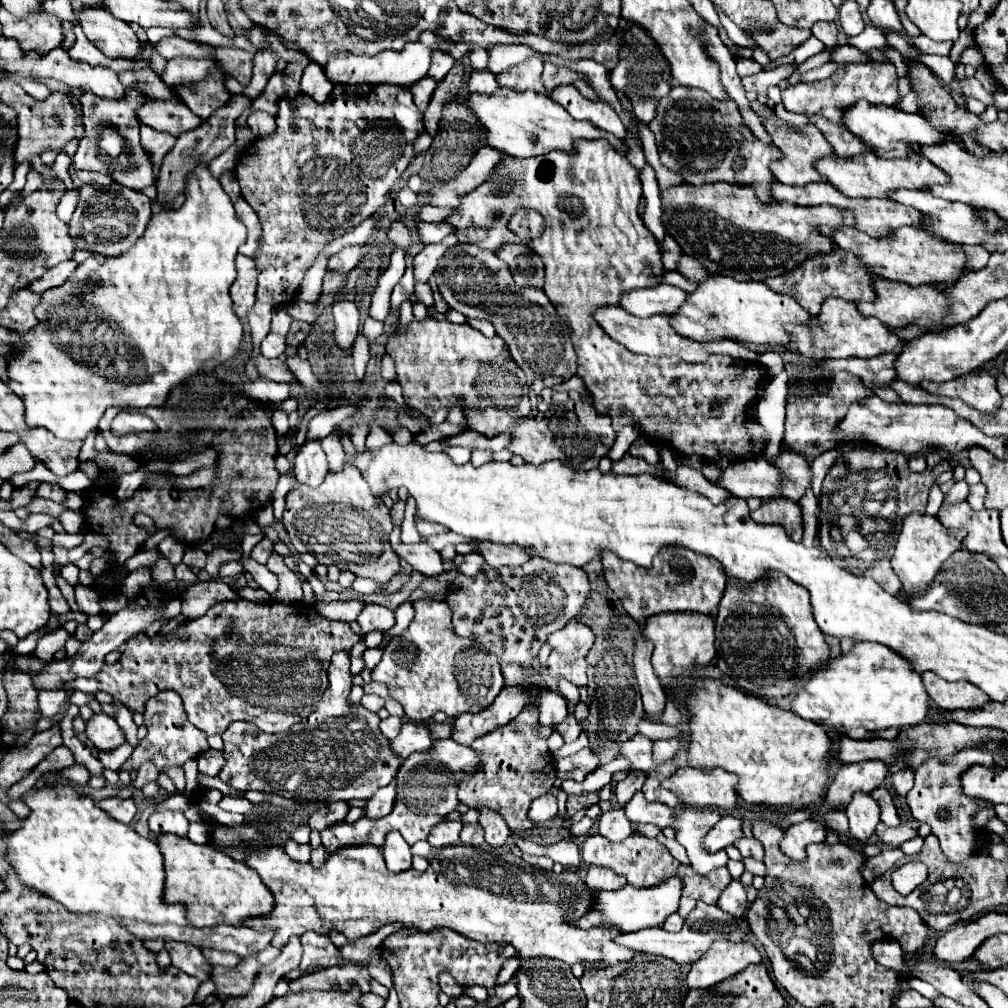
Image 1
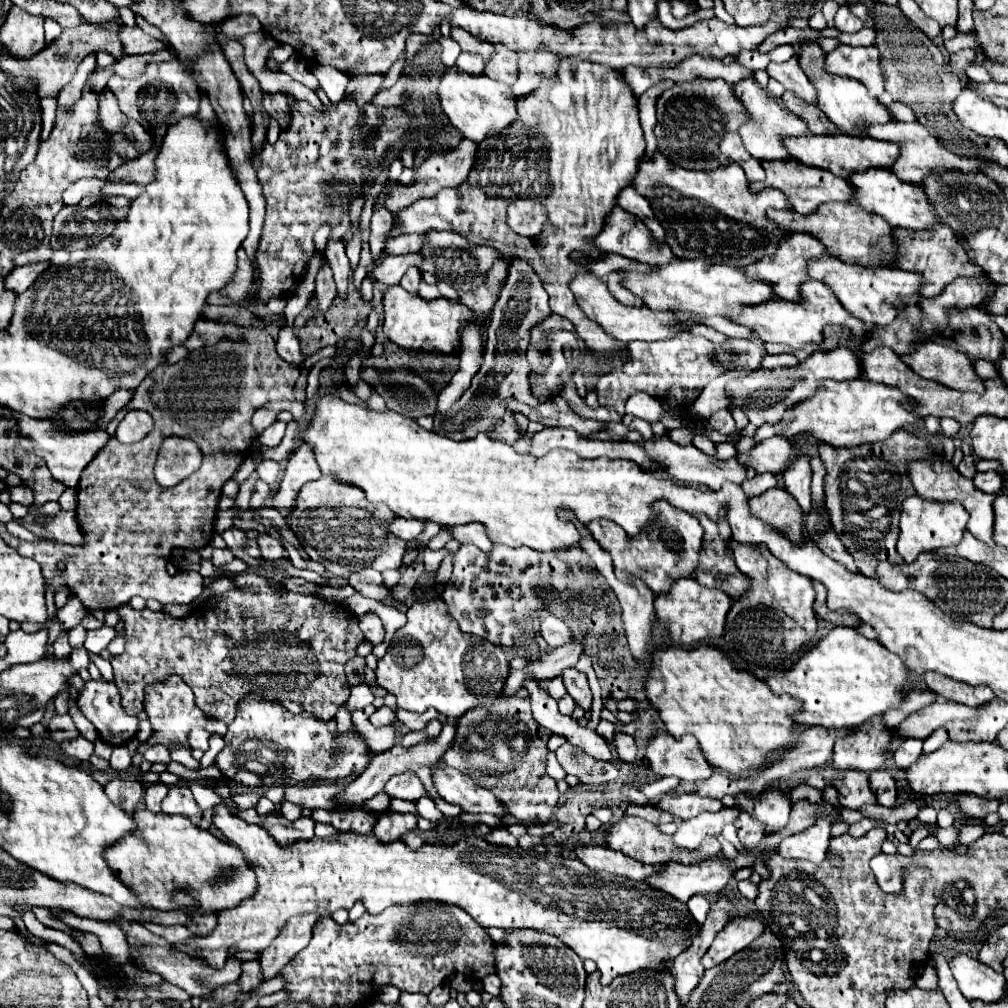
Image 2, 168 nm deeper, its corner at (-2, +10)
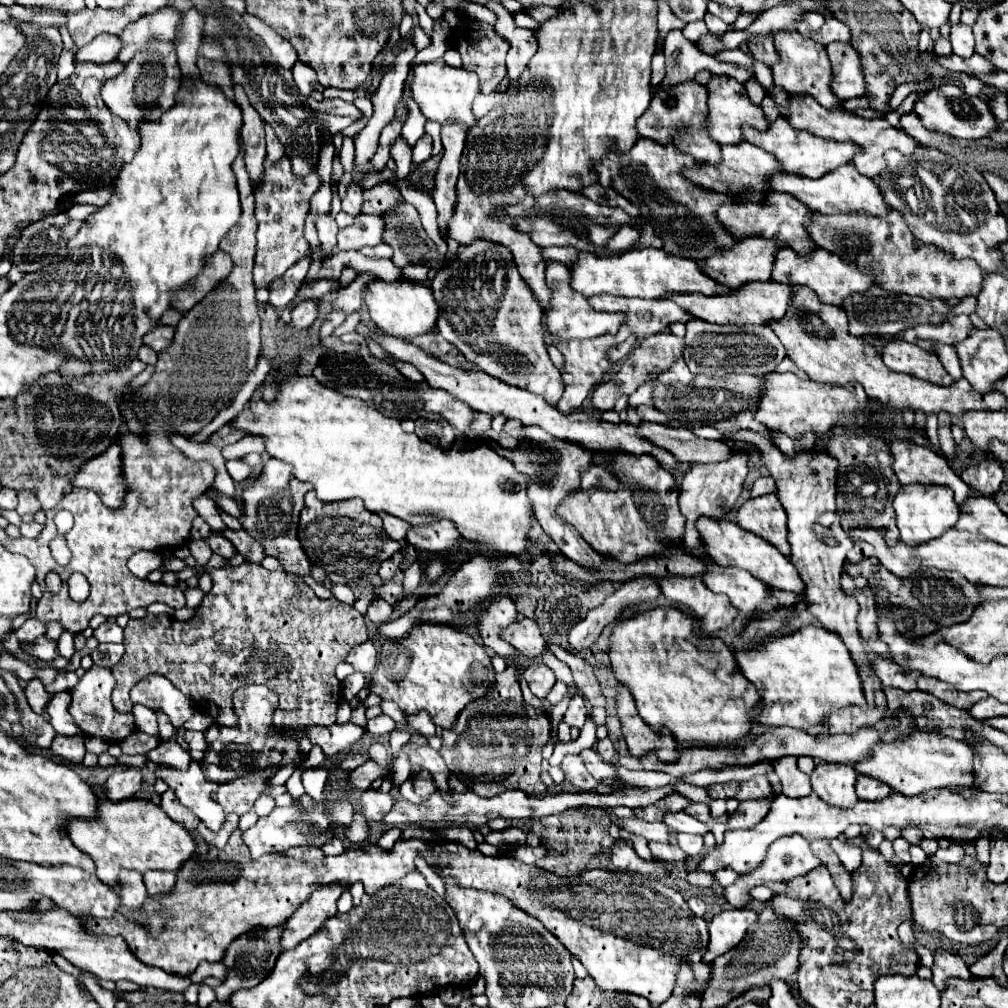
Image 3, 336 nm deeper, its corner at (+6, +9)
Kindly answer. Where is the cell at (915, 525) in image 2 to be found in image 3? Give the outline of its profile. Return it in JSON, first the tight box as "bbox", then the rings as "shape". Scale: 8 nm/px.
{"bbox":[894,486,960,546],"shape":[[[904,486],[894,498],[900,540],[908,542],[908,546],[920,546],[920,542],[928,542],[950,530],[960,516],[960,510],[952,496],[952,490],[946,490],[942,486]]]}

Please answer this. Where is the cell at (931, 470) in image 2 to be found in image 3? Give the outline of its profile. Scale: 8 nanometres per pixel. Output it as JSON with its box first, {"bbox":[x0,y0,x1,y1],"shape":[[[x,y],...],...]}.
{"bbox":[890,442,970,506],"shape":[[[892,442],[890,452],[894,454],[894,472],[902,486],[920,484],[920,486],[946,486],[954,492],[958,506],[970,498],[970,486],[962,482],[960,476],[950,468],[948,460],[926,448],[912,442]]]}

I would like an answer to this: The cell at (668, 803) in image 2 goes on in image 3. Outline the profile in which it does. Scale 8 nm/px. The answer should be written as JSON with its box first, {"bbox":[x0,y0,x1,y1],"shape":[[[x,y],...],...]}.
{"bbox":[684,804,710,822],"shape":[[[690,804],[686,810],[684,810],[688,816],[700,820],[700,822],[708,822],[710,820],[710,808],[706,804]]]}

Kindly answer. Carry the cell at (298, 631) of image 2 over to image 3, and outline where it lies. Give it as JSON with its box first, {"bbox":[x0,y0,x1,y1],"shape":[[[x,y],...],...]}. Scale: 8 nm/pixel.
{"bbox":[112,562,368,730],"shape":[[[244,562],[240,566],[210,570],[210,574],[214,586],[204,596],[190,620],[180,622],[168,614],[146,614],[144,618],[130,618],[128,626],[124,628],[126,652],[120,662],[112,666],[112,674],[116,678],[116,688],[112,692],[114,708],[118,712],[130,712],[130,688],[148,674],[162,674],[172,680],[196,704],[198,710],[212,716],[216,724],[232,724],[230,698],[234,686],[238,686],[240,682],[252,682],[252,678],[260,678],[260,666],[264,666],[264,658],[274,656],[274,664],[282,664],[282,676],[274,676],[268,680],[268,688],[276,690],[280,696],[280,706],[274,714],[276,724],[294,730],[334,724],[342,684],[336,678],[334,668],[344,662],[344,658],[356,644],[362,644],[368,638],[366,616],[362,616],[354,606],[346,606],[336,598],[318,598],[300,576],[286,572],[268,572],[260,564]]]}

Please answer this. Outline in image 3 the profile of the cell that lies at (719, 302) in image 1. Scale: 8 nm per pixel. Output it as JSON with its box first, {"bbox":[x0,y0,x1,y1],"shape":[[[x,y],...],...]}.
{"bbox":[572,248,732,300],"shape":[[[632,248],[618,256],[596,256],[590,252],[580,252],[578,262],[572,266],[572,288],[586,294],[612,294],[626,298],[648,298],[648,300],[666,300],[672,294],[692,294],[700,292],[706,296],[730,294],[732,288],[708,278],[694,260],[670,256],[656,248]]]}

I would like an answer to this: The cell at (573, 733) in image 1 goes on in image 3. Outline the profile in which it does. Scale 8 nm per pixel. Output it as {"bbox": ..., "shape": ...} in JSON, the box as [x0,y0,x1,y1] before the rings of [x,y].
{"bbox":[546,680,568,704],"shape":[[[558,680],[558,682],[556,682],[556,686],[552,688],[552,692],[546,696],[546,700],[548,700],[550,704],[558,704],[566,694],[568,694],[568,686],[566,686],[564,682],[560,682],[560,680]]]}

